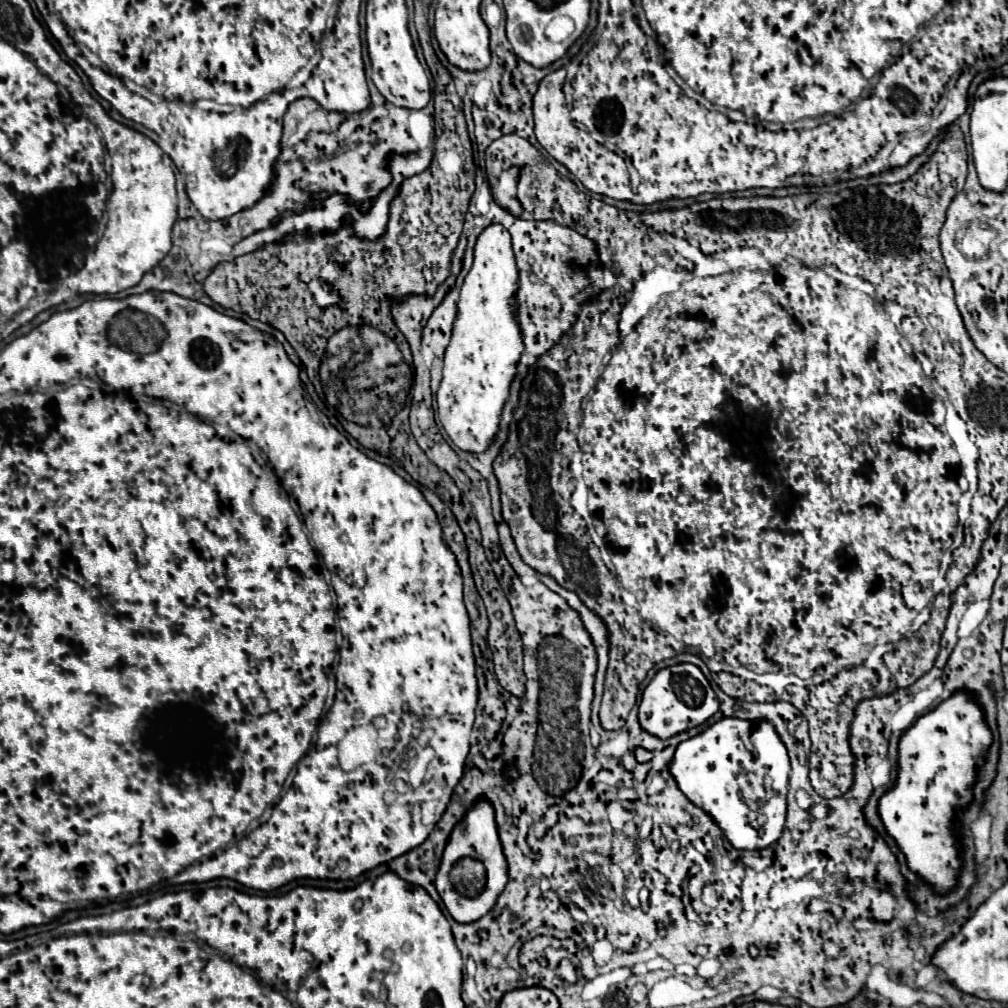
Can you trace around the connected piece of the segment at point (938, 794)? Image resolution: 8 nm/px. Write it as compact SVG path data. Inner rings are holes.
M956 692L948 700L944 700L936 710L920 716L900 738L900 772L894 788L890 788L878 804L878 812L890 836L898 842L902 852L906 854L908 866L912 872L920 874L926 882L930 882L938 892L946 892L954 888L956 876L960 870L960 856L956 846L956 824L954 824L954 808L964 806L972 800L970 784L976 776L976 766L982 764L982 756L992 742L992 734L984 724L984 712L974 702L968 692Z

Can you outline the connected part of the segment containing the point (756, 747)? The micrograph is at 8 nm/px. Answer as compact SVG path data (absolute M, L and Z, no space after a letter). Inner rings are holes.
M722 718L704 732L684 740L678 744L674 758L668 766L670 774L674 776L678 788L682 794L706 810L716 824L722 828L730 844L738 850L760 850L770 846L782 836L784 822L786 822L786 790L788 790L788 774L790 774L790 758L784 742L780 740L776 728L772 728L772 722L768 720L740 720L740 718ZM764 778L772 778L772 790L774 794L766 798ZM744 800L766 800L766 804L760 810L750 810L744 806Z

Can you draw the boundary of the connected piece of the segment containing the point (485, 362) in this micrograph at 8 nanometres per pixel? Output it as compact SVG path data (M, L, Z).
M492 224L478 236L478 242L474 248L472 270L468 272L460 288L458 316L452 328L450 344L444 354L444 378L436 392L440 422L446 434L450 436L450 440L464 452L478 454L478 452L488 450L488 444L492 444L492 440L496 438L496 432L500 430L502 408L510 396L510 384L516 378L518 362L524 352L522 330L516 320L518 288L520 284L518 284L518 272L516 272L516 256L512 250L510 234L504 226Z

